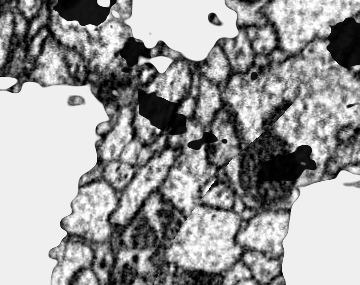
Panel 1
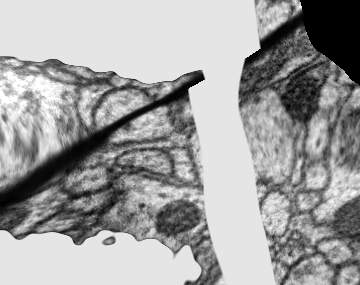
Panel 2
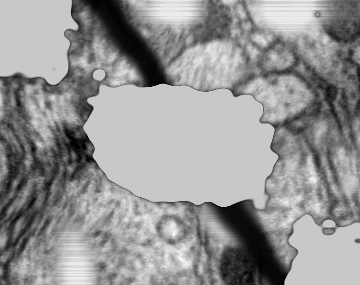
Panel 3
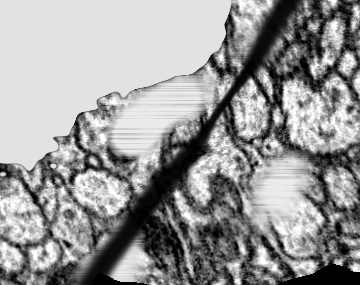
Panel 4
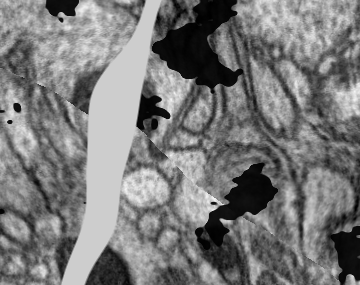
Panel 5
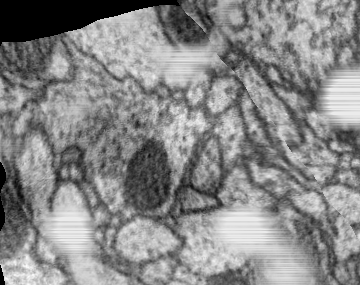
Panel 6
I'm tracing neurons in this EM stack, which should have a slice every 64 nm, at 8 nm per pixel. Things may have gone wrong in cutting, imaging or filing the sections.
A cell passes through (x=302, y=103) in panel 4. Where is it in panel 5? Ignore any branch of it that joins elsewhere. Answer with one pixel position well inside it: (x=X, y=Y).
(x=350, y=102)

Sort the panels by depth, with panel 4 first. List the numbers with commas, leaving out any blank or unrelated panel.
4, 2, 5, 3, 6, 1

